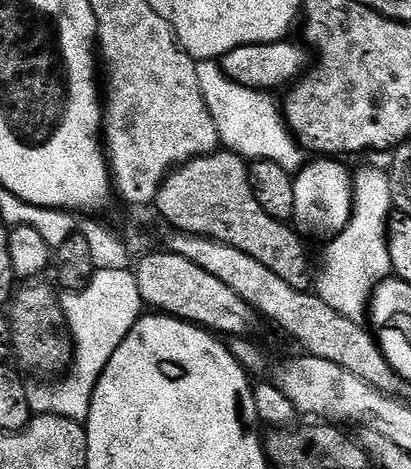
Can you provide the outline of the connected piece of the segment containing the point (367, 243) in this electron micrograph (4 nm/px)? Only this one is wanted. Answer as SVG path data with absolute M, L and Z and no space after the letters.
M377 169L356 170L353 182L352 217L346 229L333 241L328 242L329 266L326 267L325 274L321 277L321 282L317 286L315 285L315 292L317 296L323 299L323 303L327 303L327 307L331 307L334 311L339 311L339 315L343 315L347 319L364 322L369 311L369 303L373 300L373 290L393 273L387 226L394 209L388 176L384 172L380 173Z

